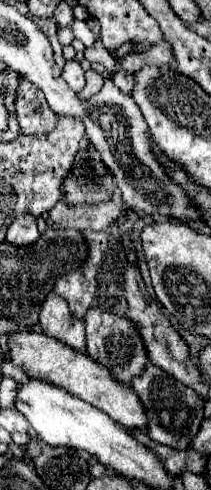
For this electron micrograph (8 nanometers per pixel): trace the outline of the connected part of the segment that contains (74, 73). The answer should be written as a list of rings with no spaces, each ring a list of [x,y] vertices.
[[[66,60],[62,68],[62,78],[68,82],[68,86],[74,92],[80,92],[84,88],[84,70],[78,60]]]

